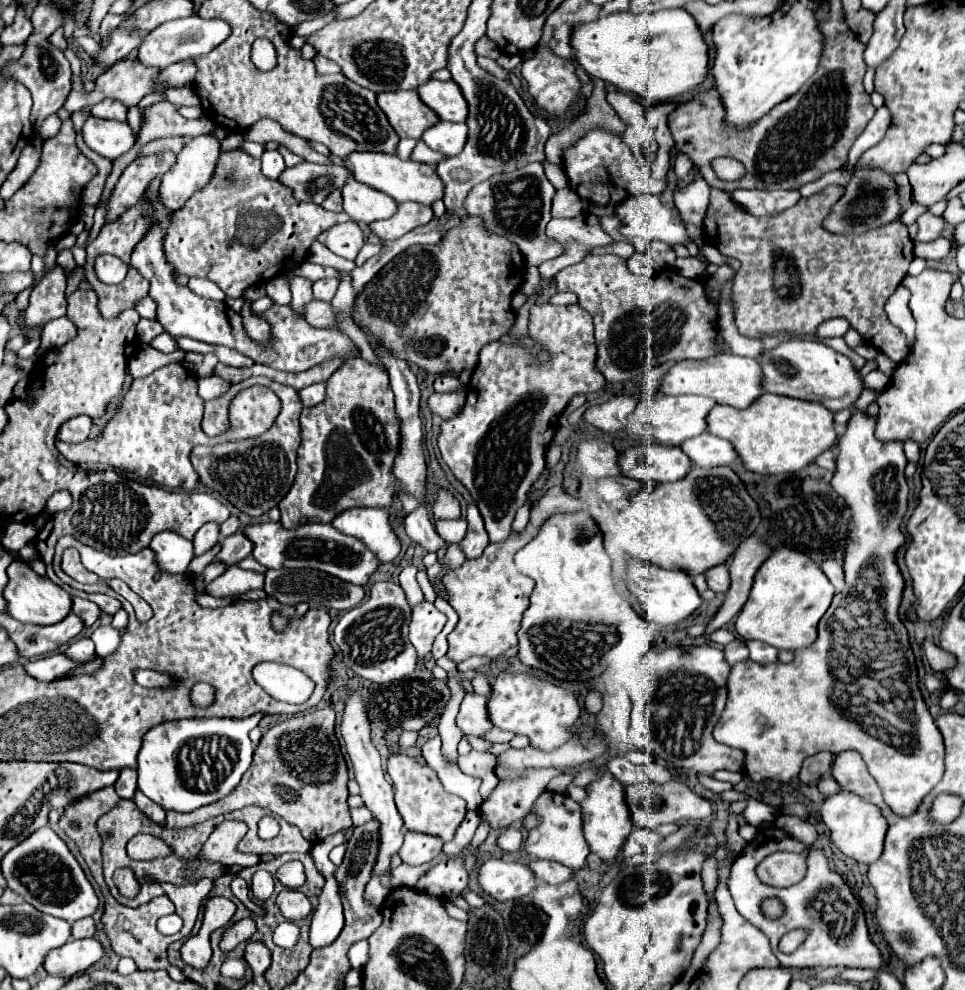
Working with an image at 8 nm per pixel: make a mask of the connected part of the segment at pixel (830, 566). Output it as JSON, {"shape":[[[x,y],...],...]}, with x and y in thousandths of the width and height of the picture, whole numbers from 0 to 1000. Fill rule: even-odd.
{"shape":[[[855,566],[851,570],[855,582],[859,584],[859,588],[865,592],[865,598],[872,598],[876,594],[876,584],[874,584],[874,574],[865,568],[865,566]]]}

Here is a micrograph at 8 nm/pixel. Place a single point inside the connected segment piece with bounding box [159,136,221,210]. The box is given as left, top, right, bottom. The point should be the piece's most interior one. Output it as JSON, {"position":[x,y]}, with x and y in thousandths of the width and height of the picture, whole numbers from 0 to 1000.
{"position":[202,165]}

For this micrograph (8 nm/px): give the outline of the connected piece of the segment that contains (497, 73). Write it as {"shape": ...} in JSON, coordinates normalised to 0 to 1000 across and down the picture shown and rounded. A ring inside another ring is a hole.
{"shape":[[[494,57],[494,63],[496,63],[498,69],[505,71],[505,73],[509,73],[513,79],[527,82],[527,74],[521,73],[513,61]]]}

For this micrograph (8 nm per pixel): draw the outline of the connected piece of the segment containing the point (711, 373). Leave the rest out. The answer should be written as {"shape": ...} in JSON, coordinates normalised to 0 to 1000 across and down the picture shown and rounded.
{"shape":[[[745,358],[737,364],[708,364],[702,366],[683,386],[687,398],[724,398],[743,404],[745,408],[753,408],[760,412],[774,412],[791,398],[791,376],[784,364],[764,360],[764,358]]]}

